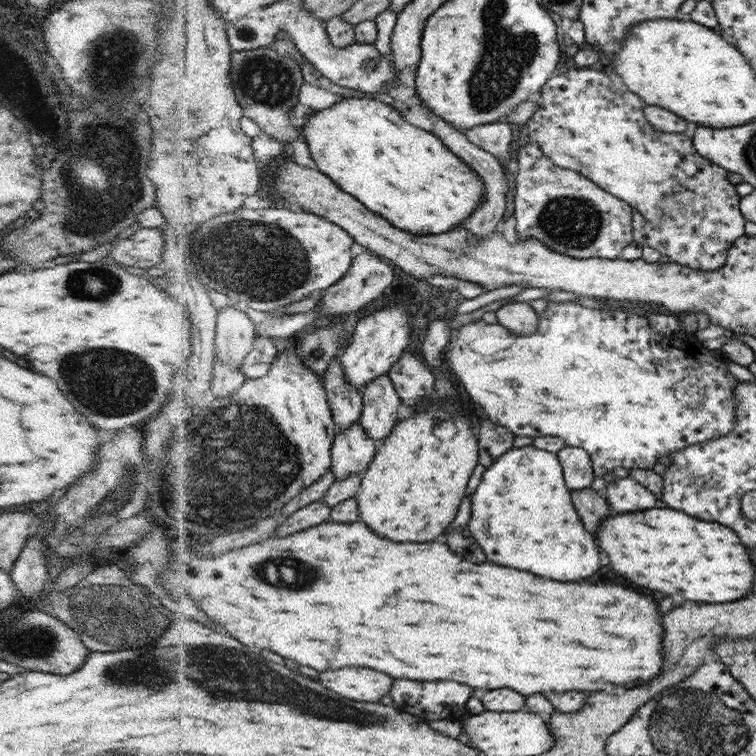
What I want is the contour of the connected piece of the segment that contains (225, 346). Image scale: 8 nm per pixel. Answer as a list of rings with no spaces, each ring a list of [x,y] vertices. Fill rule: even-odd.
[[[228,305],[219,312],[217,336],[219,359],[241,371],[244,360],[254,350],[254,340],[259,336],[250,314],[238,306]]]

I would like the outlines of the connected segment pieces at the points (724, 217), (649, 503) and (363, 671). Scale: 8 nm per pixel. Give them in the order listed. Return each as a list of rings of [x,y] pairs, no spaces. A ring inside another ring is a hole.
[[[588,67],[563,70],[560,76],[552,77],[552,80],[547,82],[543,91],[537,94],[534,101],[537,103],[536,111],[534,116],[526,123],[528,125],[528,135],[530,136],[531,142],[536,142],[540,146],[540,149],[543,150],[546,156],[550,158],[552,163],[556,166],[583,173],[589,180],[594,181],[599,188],[611,193],[612,196],[619,197],[620,200],[627,201],[636,214],[634,219],[635,243],[642,247],[651,246],[654,250],[658,250],[662,256],[667,256],[672,263],[700,270],[700,272],[719,271],[720,268],[727,265],[727,256],[730,254],[735,240],[744,235],[744,225],[746,225],[747,219],[743,214],[740,214],[741,208],[738,208],[740,196],[736,194],[734,186],[726,182],[726,168],[716,165],[714,162],[700,155],[698,150],[695,149],[694,141],[689,134],[655,130],[649,122],[645,120],[645,104],[640,102],[640,98],[638,98],[636,94],[632,94],[631,89],[626,88],[624,84],[613,84],[606,73]]]
[[[618,473],[613,482],[606,483],[602,494],[610,508],[620,514],[640,512],[656,506],[655,494],[625,473]]]
[[[356,666],[322,672],[320,680],[334,692],[360,702],[380,703],[386,694],[390,694],[394,686],[392,676],[376,672],[372,668],[356,668]]]

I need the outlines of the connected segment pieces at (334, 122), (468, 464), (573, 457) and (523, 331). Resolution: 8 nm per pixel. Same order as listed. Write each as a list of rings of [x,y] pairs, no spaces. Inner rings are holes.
[[[341,98],[332,108],[315,111],[304,126],[304,136],[323,173],[358,200],[364,200],[376,214],[392,220],[392,224],[405,231],[422,236],[448,232],[470,218],[484,200],[484,182],[472,167],[455,156],[438,136],[410,124],[399,110],[377,99]]]
[[[434,397],[424,404],[422,412],[406,411],[401,422],[396,424],[394,432],[380,443],[378,454],[371,467],[367,470],[362,483],[362,490],[358,494],[361,510],[361,520],[370,528],[376,528],[380,536],[388,536],[396,542],[430,542],[436,540],[444,528],[448,528],[458,512],[458,504],[464,498],[464,490],[472,476],[472,470],[478,460],[479,437],[476,437],[470,420],[462,418],[462,412],[456,410],[462,405],[442,404]],[[446,410],[446,417],[454,419],[456,434],[452,440],[440,440],[434,434],[434,424],[440,422],[442,412]]]
[[[568,445],[557,452],[567,487],[572,491],[590,487],[595,478],[594,464],[588,454],[582,447]]]
[[[515,301],[502,305],[495,311],[497,323],[504,325],[513,334],[530,336],[538,328],[539,318],[530,304]]]

